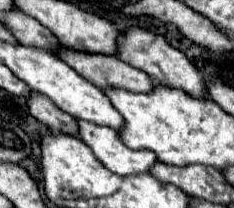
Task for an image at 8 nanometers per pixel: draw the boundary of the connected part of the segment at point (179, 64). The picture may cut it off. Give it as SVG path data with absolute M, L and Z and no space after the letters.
M132 25L118 35L118 47L120 47L120 51L116 51L116 57L122 59L124 63L144 71L150 79L154 79L154 83L166 85L166 87L180 87L194 97L204 97L206 85L204 85L204 79L198 73L198 69L186 59L186 55L182 51L174 49L162 35Z

